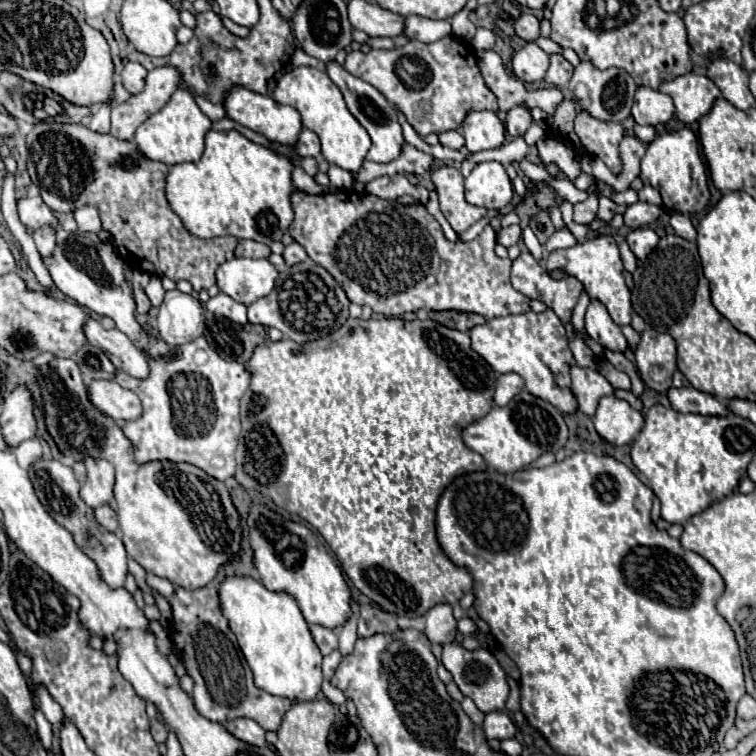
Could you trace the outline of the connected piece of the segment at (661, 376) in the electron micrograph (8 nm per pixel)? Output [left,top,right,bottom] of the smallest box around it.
[634,329,676,391]

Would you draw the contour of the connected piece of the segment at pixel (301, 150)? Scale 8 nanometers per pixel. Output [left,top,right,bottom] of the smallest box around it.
[296,129,320,157]

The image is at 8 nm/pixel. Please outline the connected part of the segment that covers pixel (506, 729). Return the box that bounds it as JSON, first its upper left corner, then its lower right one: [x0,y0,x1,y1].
[484,713,518,739]

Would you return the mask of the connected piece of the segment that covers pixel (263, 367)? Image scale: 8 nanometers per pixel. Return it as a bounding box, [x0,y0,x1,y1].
[234,319,494,617]

